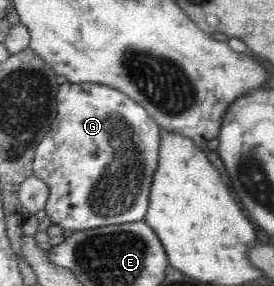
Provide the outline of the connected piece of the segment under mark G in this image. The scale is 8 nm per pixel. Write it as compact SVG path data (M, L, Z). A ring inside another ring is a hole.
M64 82L59 87L58 117L44 141L36 149L35 176L42 179L51 191L45 209L53 225L71 234L107 225L146 222L151 189L158 171L159 151L164 131L147 110L128 94L99 83L75 84Z

